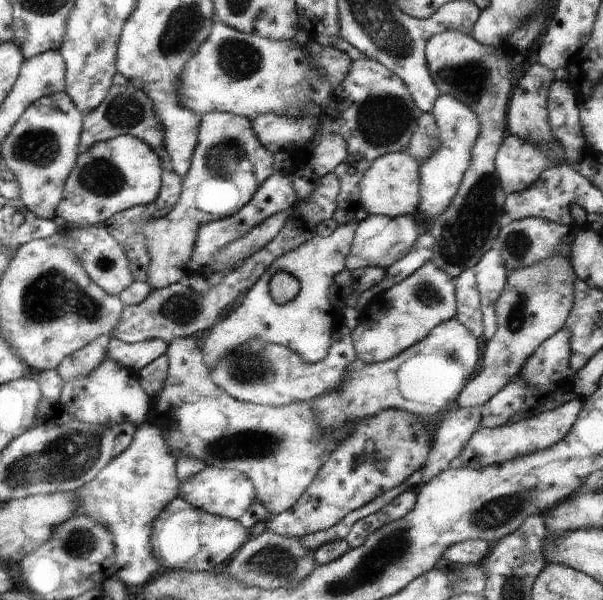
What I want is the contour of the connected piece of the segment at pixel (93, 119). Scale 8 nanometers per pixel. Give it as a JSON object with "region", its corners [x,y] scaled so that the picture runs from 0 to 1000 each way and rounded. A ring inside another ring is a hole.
{"region":[[[199,122],[189,128],[187,145],[171,173],[138,200],[138,210],[136,250],[166,235],[181,235],[199,225],[219,225],[234,235],[244,233],[242,240],[250,240],[249,247],[257,247],[257,253],[264,253],[264,260],[270,260],[270,273],[280,263],[272,243],[272,218],[255,190],[252,168],[234,150],[222,147],[221,140],[212,137]]]}

